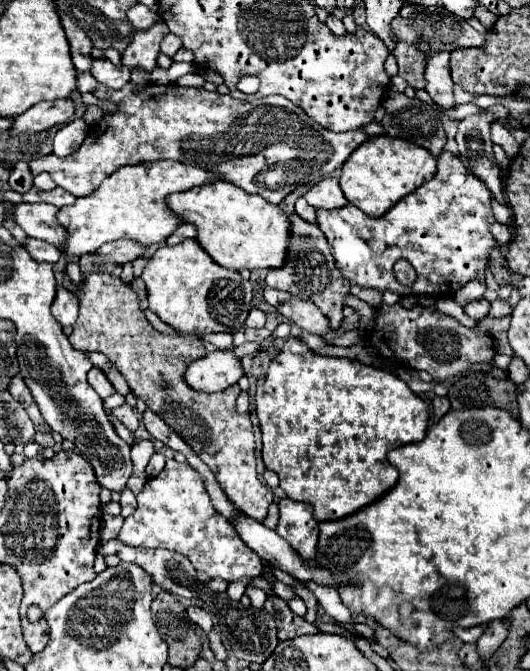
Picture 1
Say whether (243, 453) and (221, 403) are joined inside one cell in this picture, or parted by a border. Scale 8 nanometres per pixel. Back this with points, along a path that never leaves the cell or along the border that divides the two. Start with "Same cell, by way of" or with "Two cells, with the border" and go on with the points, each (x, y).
Same cell, by way of (233, 428)

